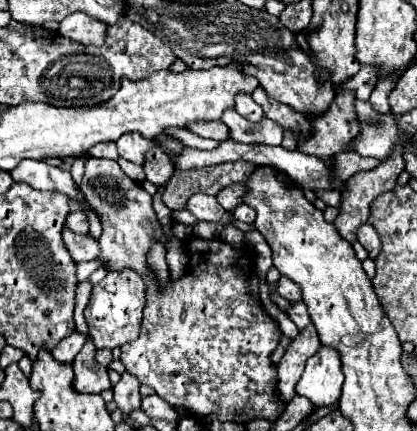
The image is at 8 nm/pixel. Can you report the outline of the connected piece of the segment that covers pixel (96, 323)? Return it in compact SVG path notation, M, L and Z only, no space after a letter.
M130 268L122 272L108 272L108 276L94 286L90 302L84 310L88 328L90 328L90 338L94 340L96 348L112 350L136 340L140 334L144 306L146 306L146 284L142 276L138 276Z

